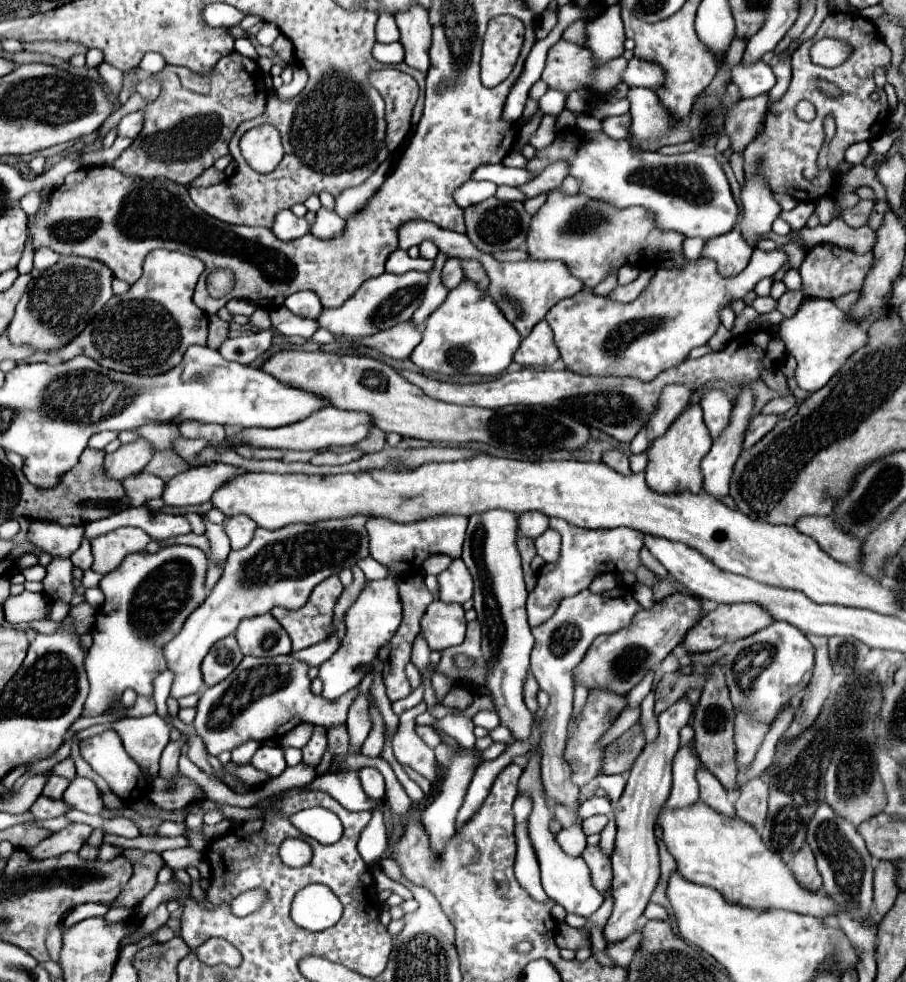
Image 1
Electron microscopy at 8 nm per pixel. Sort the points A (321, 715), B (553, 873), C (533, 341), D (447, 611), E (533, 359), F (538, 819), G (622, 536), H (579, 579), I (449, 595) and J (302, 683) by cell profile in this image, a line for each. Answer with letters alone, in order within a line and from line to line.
A J
B F
C E
D
G H
I

